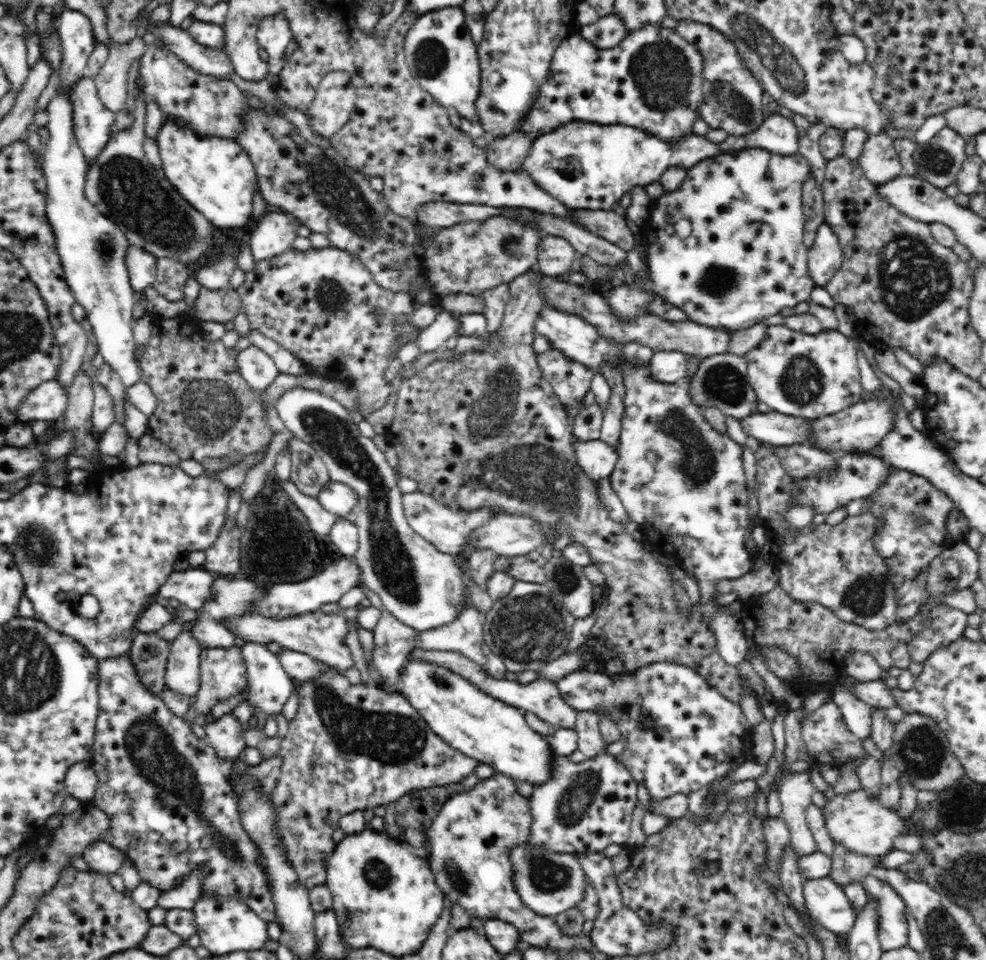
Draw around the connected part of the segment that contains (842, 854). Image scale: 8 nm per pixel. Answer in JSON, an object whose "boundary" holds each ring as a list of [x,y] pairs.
{"boundary":[[[840,841],[833,843],[832,872],[830,879],[838,883],[842,888],[854,881],[863,880],[868,872],[874,868],[874,864],[879,861],[879,857],[860,855],[842,846]]]}

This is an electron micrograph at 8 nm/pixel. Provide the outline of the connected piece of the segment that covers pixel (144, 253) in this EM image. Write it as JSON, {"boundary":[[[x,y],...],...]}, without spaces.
{"boundary":[[[130,245],[126,253],[126,269],[135,291],[142,291],[154,282],[158,269],[156,257],[147,250]]]}

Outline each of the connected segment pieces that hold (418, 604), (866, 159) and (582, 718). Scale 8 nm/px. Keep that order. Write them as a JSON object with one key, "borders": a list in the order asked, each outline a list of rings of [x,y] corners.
{"borders":[[[[289,388],[276,402],[275,407],[285,428],[294,433],[294,438],[310,443],[327,467],[330,481],[350,486],[359,497],[355,511],[359,533],[359,548],[354,557],[362,571],[363,584],[378,594],[384,608],[398,621],[414,630],[424,632],[440,628],[454,622],[469,606],[469,591],[464,583],[463,569],[459,556],[444,554],[428,543],[408,525],[402,500],[404,494],[397,487],[394,470],[387,464],[386,456],[370,438],[362,436],[357,430],[346,407],[337,400],[308,388]]],[[[884,131],[868,137],[858,161],[866,178],[876,186],[903,173],[898,152],[894,149],[893,138]]],[[[578,711],[574,729],[577,732],[577,749],[584,755],[586,762],[599,755],[608,754],[609,744],[603,742],[596,712]]]]}

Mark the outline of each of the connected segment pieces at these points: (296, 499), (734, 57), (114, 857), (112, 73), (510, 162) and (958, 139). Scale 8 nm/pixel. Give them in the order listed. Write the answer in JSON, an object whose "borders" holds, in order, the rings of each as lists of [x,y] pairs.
{"borders":[[[[291,480],[278,481],[278,483],[290,496],[292,503],[306,516],[310,529],[320,536],[329,535],[339,516],[325,510],[317,498],[311,498],[299,492]]],[[[690,20],[678,22],[676,30],[702,54],[704,86],[702,86],[702,106],[699,118],[708,123],[710,130],[724,130],[728,136],[742,136],[756,132],[765,120],[766,111],[762,105],[764,92],[758,79],[743,64],[736,46],[729,38],[706,24]]],[[[104,840],[90,843],[82,852],[82,857],[89,870],[107,875],[117,873],[120,866],[128,860],[124,852]]],[[[136,35],[128,44],[111,45],[109,50],[104,66],[92,79],[102,104],[116,114],[126,107],[128,68],[147,52],[147,45],[142,37]]],[[[513,134],[494,138],[484,151],[490,165],[504,171],[515,171],[520,169],[528,150],[532,148],[534,137],[530,134]]],[[[949,127],[942,128],[927,143],[916,144],[913,150],[913,161],[915,167],[914,177],[929,182],[939,189],[944,189],[956,182],[957,174],[964,164],[968,154],[966,150],[966,138]]]]}

